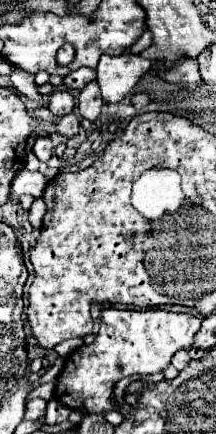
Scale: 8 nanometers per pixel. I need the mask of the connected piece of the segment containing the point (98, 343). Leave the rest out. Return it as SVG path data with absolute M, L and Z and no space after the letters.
M106 306L94 342L80 346L66 358L64 370L56 380L54 398L80 414L104 415L109 410L119 411L119 406L113 401L114 384L126 376L150 376L162 372L178 350L192 346L198 330L200 318L192 314L174 314L166 310L118 310Z

